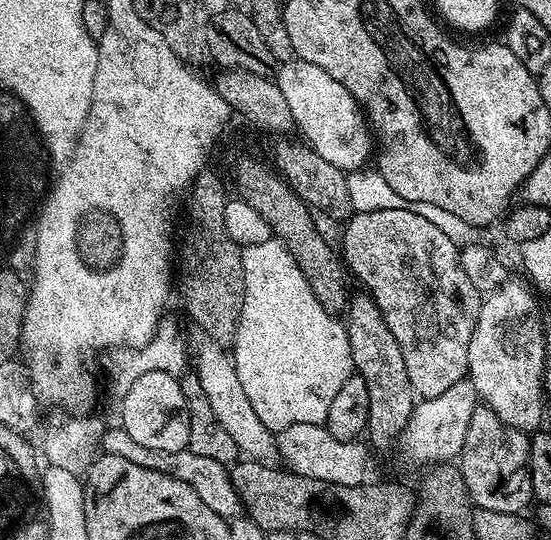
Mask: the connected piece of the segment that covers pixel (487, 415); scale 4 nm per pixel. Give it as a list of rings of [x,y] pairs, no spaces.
[[[485,403],[475,404],[472,411],[472,423],[468,423],[468,435],[464,435],[464,447],[460,454],[460,470],[469,499],[477,508],[497,513],[523,512],[526,504],[531,504],[534,492],[530,482],[530,437],[523,430],[512,427],[496,415]]]

